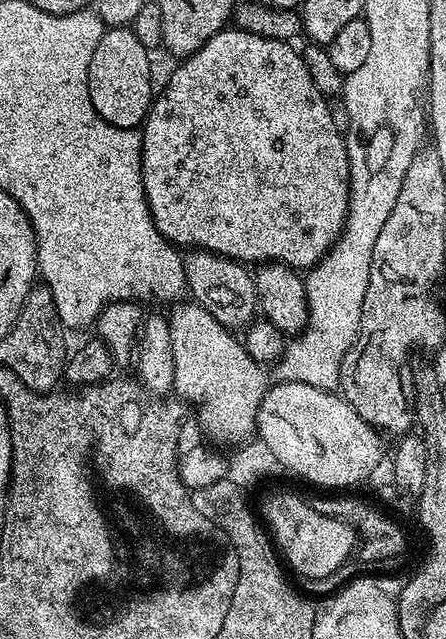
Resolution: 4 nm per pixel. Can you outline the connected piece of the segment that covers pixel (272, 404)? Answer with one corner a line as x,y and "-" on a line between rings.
273,383
258,407
255,431
285,471
290,470
322,490
348,490
364,481
384,454
383,437
364,422
348,401
335,391
307,383

